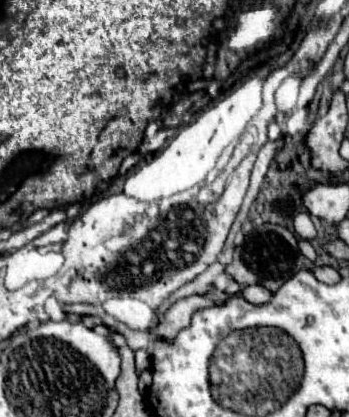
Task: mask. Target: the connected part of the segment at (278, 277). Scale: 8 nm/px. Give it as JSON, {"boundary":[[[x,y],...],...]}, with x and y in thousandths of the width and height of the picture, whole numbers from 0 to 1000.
{"boundary":[[[774,535],[722,549],[722,559],[699,573],[699,583],[670,597],[670,621],[648,640],[648,650],[693,688],[722,683],[722,679],[739,679],[739,683],[756,683],[762,693],[774,693],[779,703],[791,703],[808,679],[819,679],[842,655],[854,655],[865,645],[888,645],[894,650],[900,645],[900,631],[883,626],[865,612],[865,602],[854,597],[848,568],[825,549],[797,544],[797,540],[774,540]]]}

